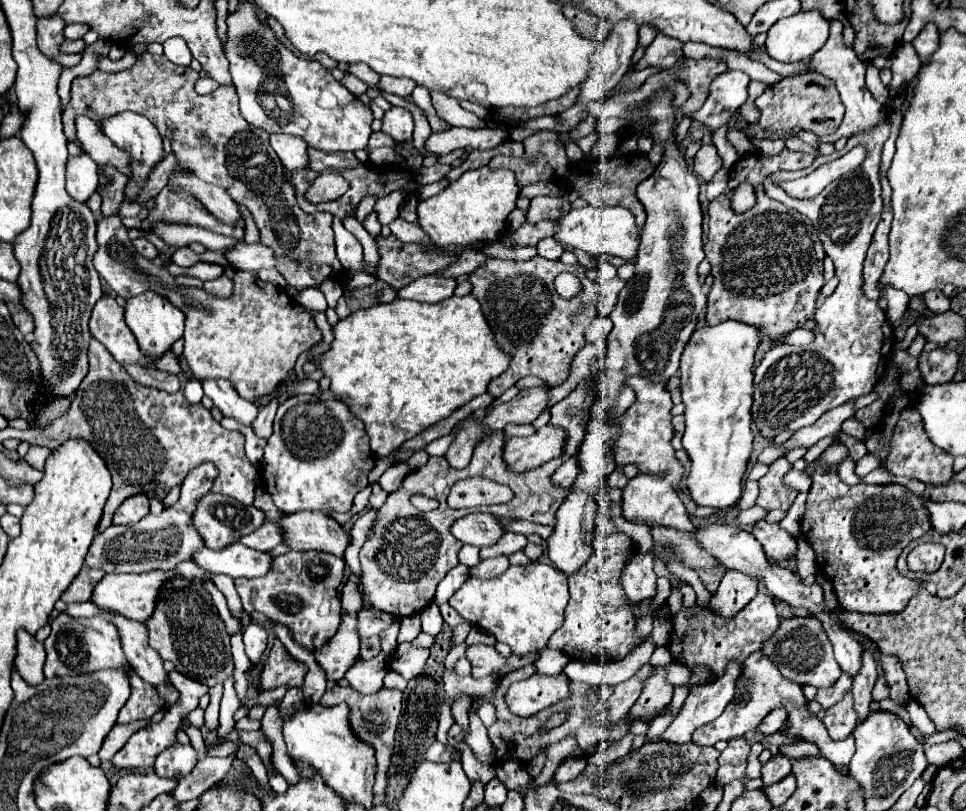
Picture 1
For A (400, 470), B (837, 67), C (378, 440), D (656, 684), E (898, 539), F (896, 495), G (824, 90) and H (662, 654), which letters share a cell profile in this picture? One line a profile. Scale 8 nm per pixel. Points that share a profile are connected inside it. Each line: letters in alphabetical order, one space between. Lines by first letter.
A
B
C
D
E F
G
H

